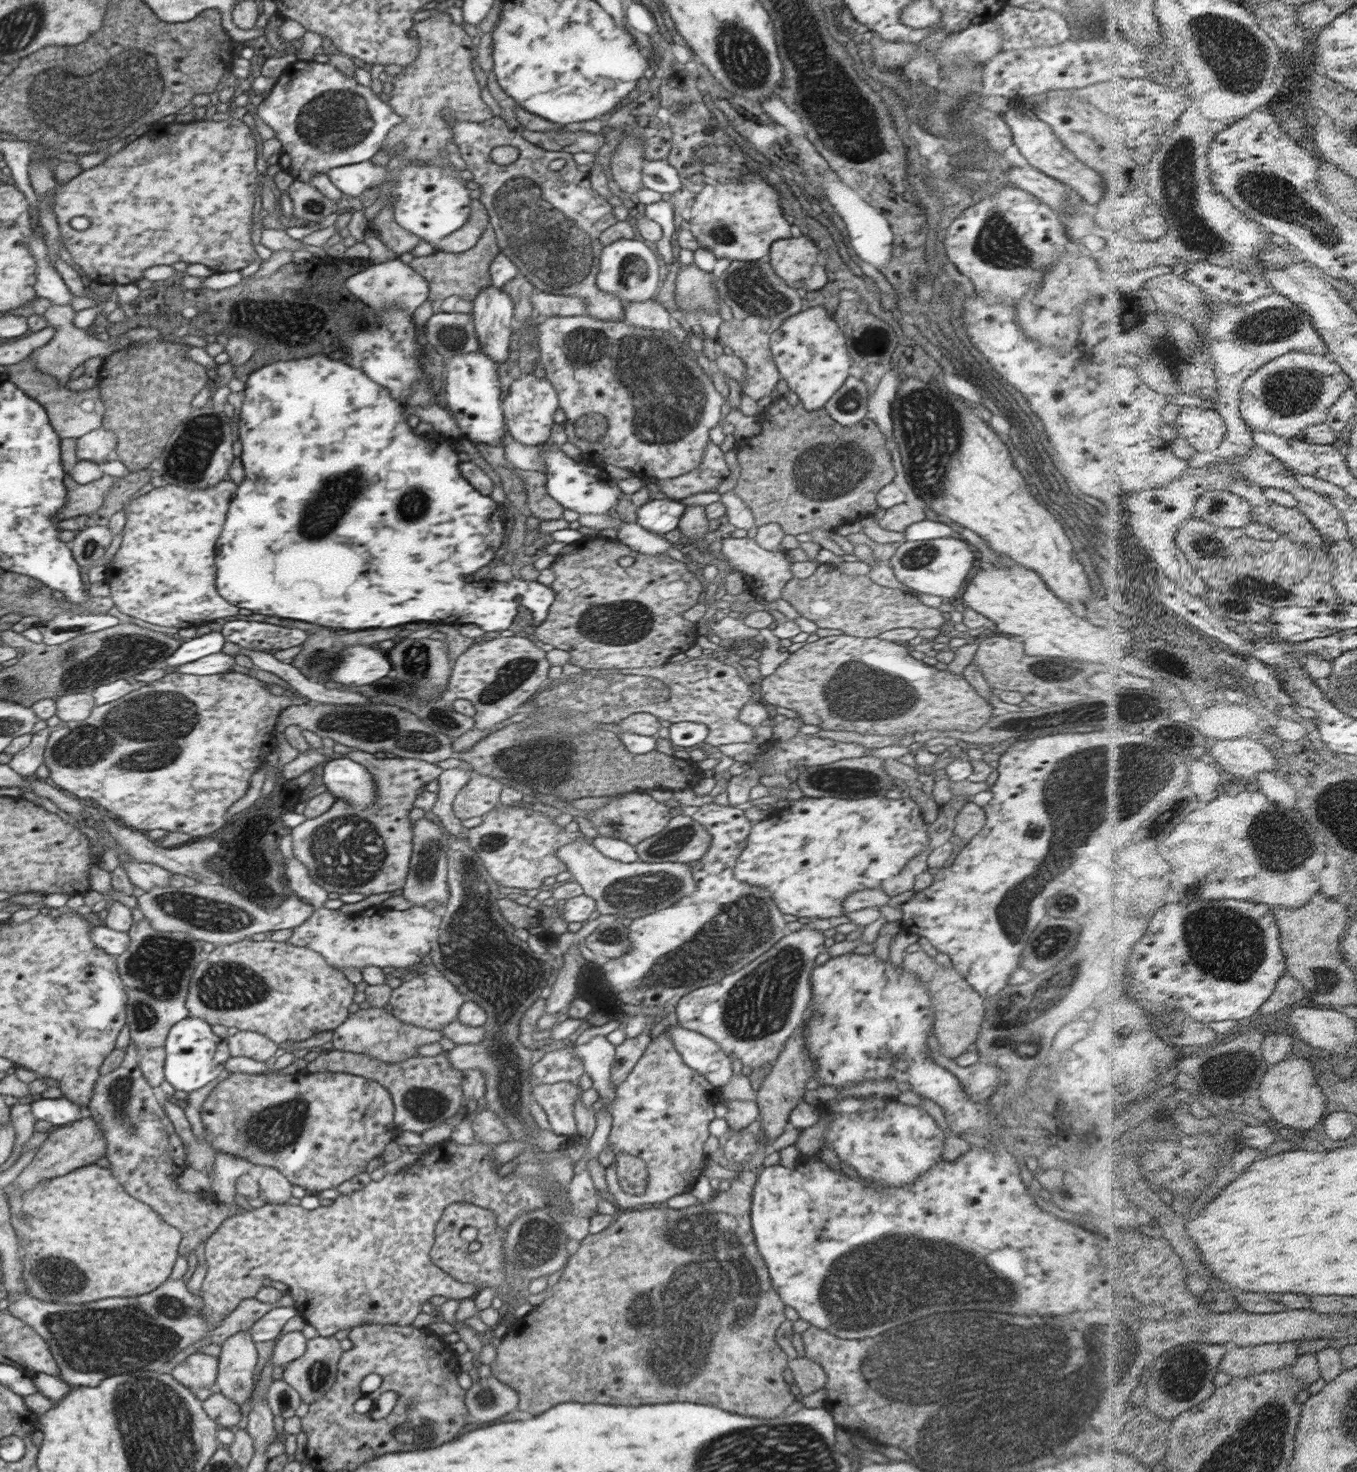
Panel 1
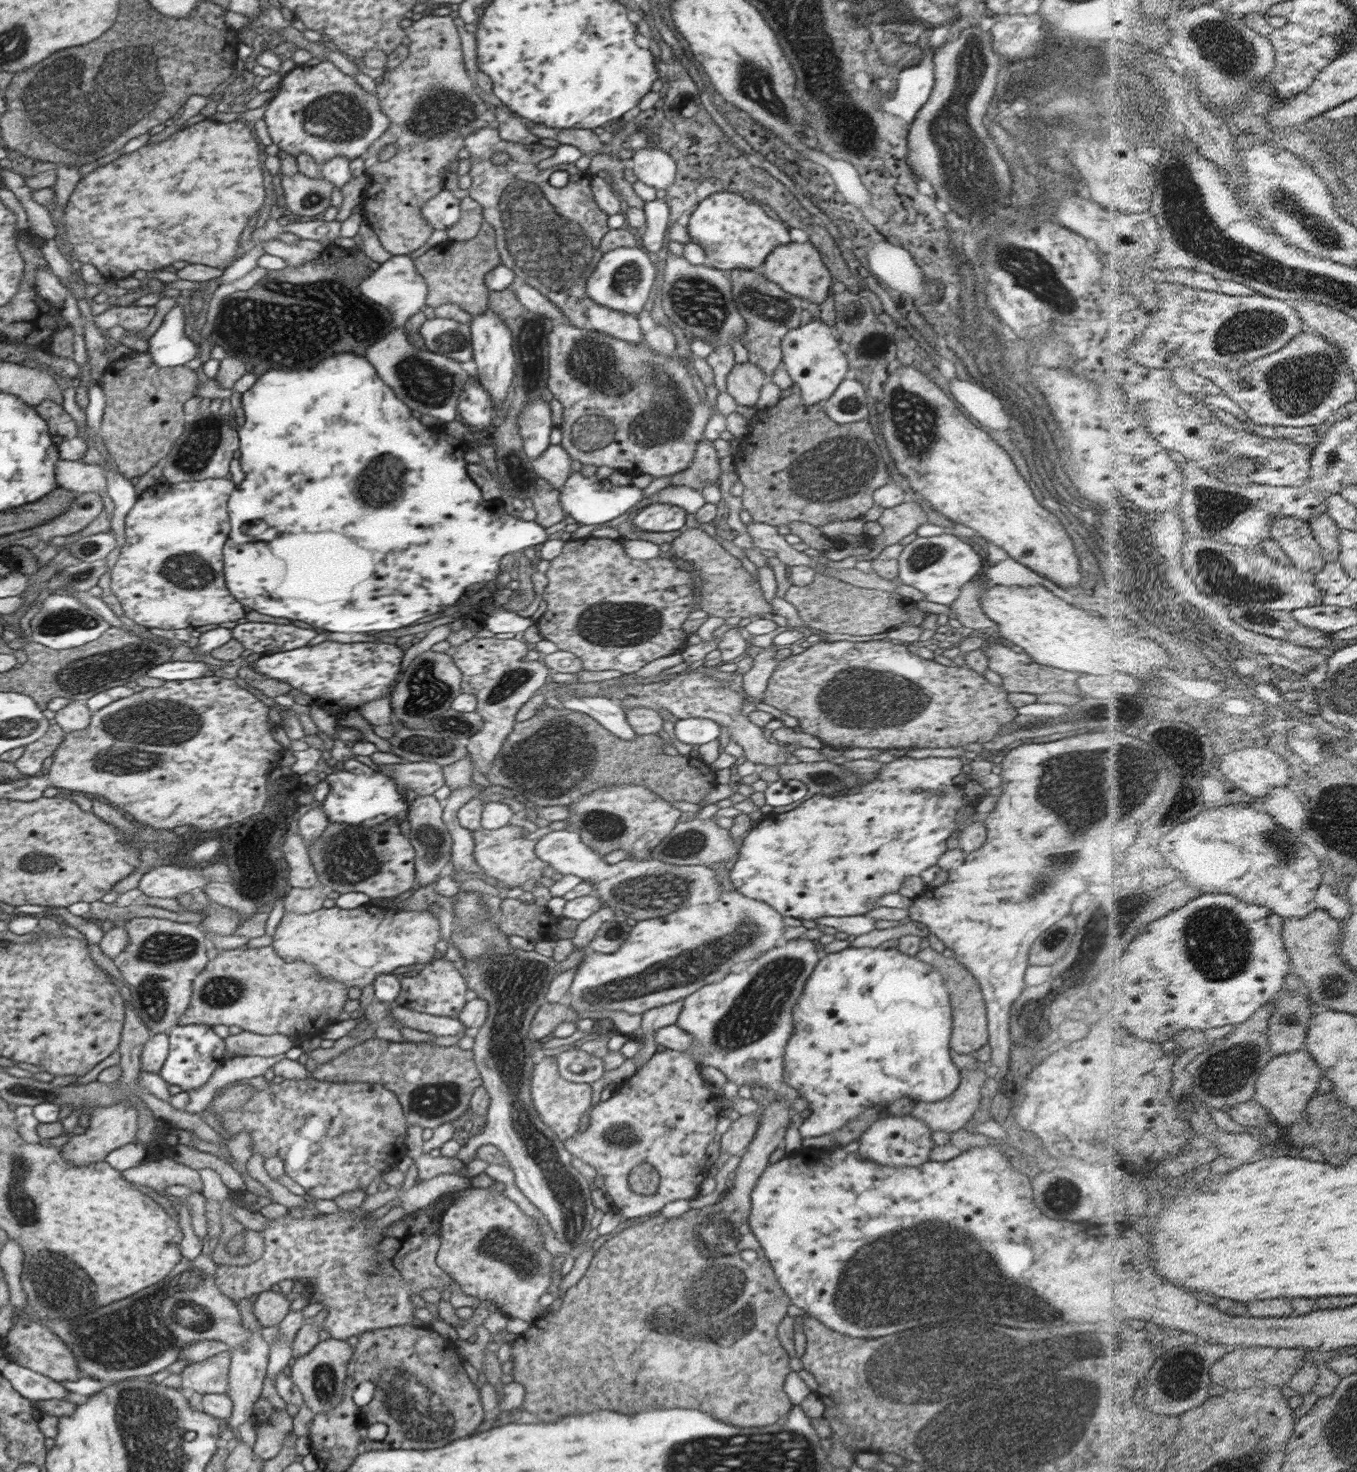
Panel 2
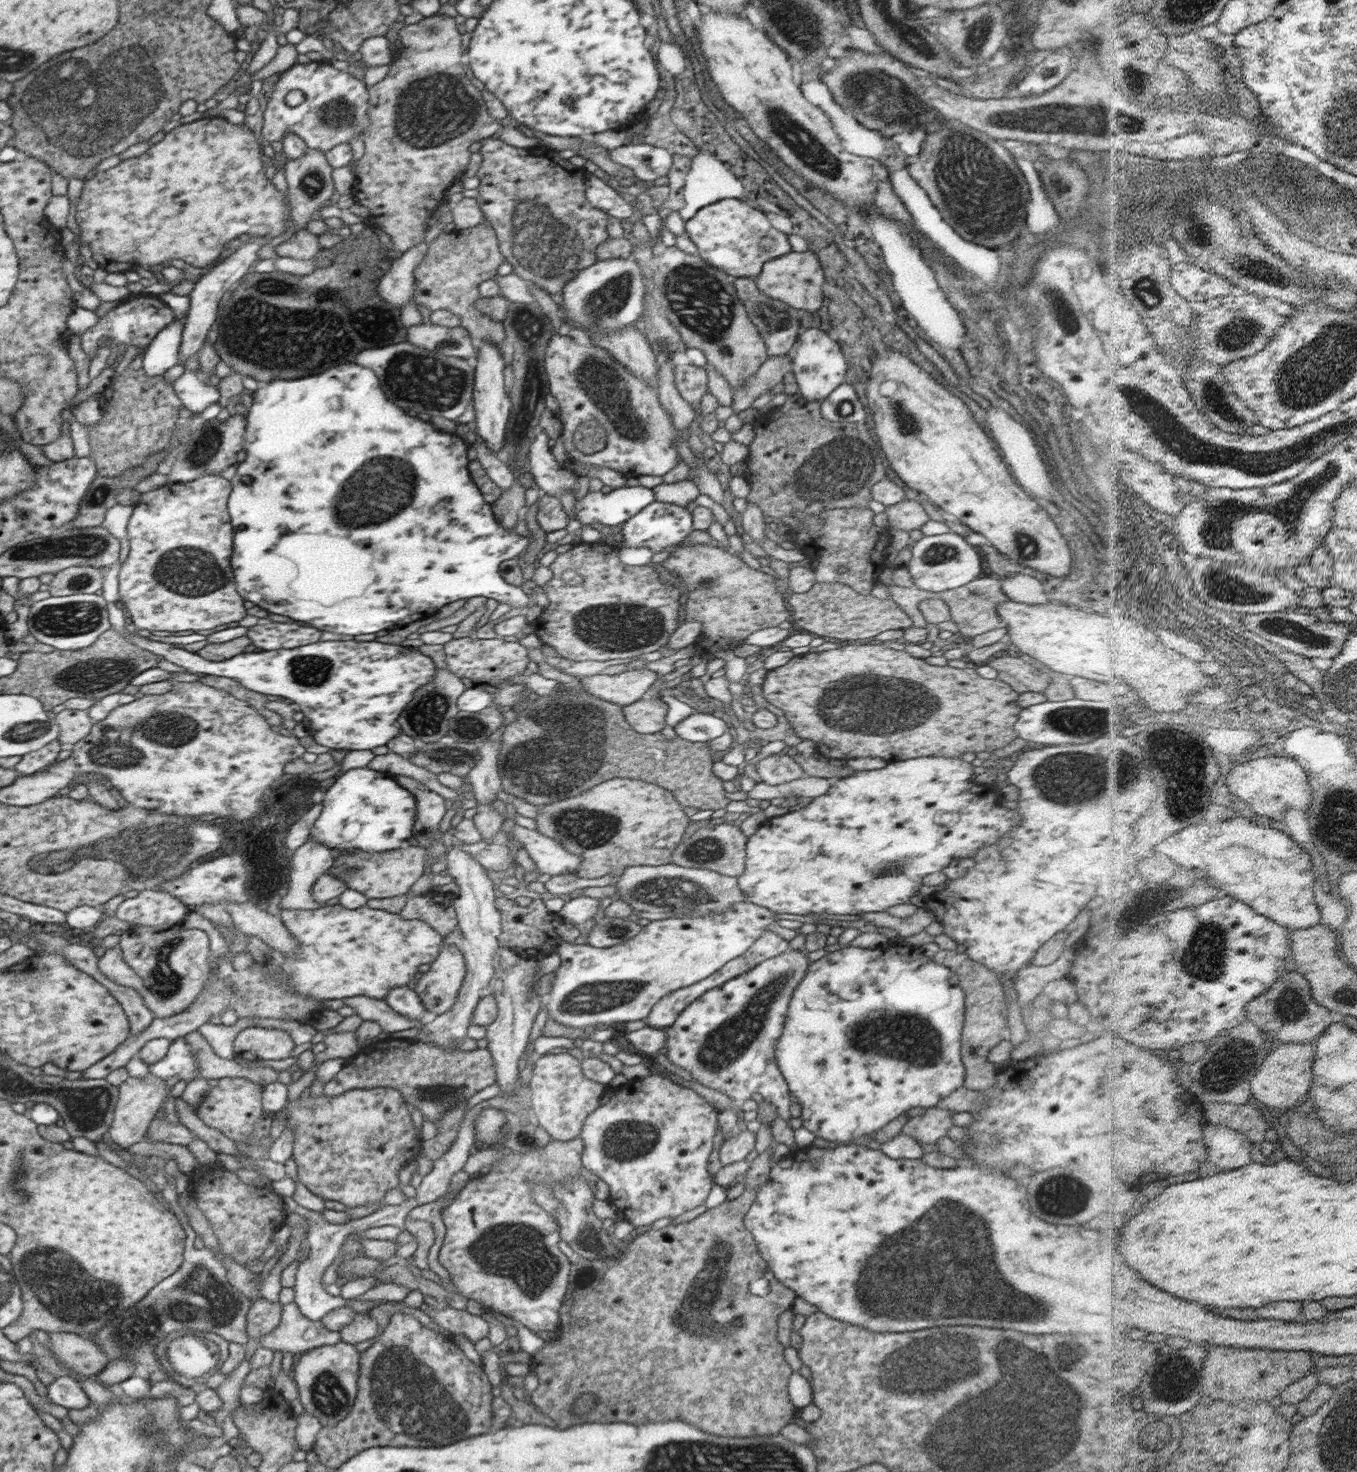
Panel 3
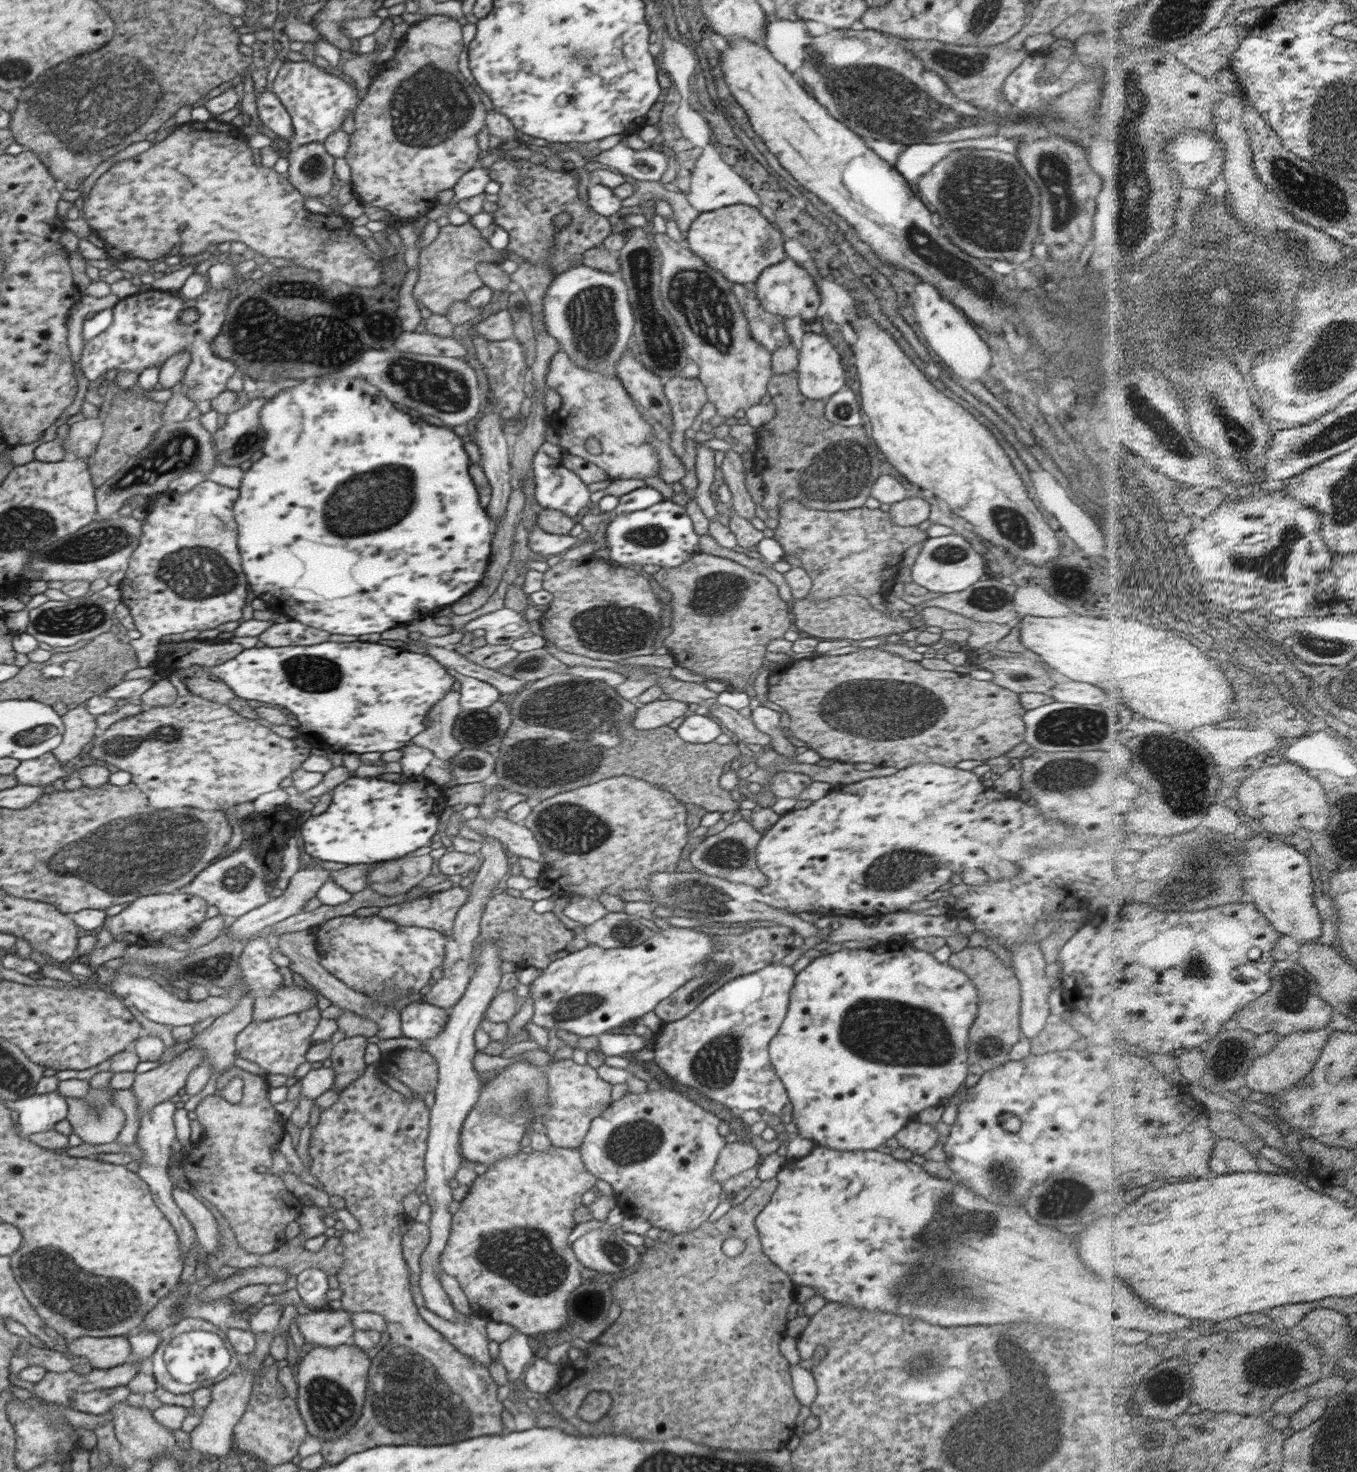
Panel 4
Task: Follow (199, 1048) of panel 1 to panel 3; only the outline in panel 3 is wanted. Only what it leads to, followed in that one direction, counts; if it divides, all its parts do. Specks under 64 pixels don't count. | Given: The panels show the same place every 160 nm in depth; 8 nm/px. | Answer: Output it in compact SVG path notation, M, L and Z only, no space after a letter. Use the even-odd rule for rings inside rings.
M184 1037L172 1040L166 1056L156 1064L148 1066L149 1073L164 1080L171 1076L180 1076L180 1080L187 1083L197 1078L196 1059L192 1055L192 1047L183 1039Z

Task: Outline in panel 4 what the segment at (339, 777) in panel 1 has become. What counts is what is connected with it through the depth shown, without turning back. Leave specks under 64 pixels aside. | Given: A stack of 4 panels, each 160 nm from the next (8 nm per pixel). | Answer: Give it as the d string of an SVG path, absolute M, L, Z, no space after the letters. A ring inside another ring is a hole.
M352 776L332 790L332 801L329 807L319 815L311 815L301 827L304 839L304 851L312 858L346 865L374 866L411 855L418 849L429 846L434 834L442 831L438 822L444 806L444 793L436 792L435 788L421 777L411 777L404 784L387 782L375 778L357 778Z

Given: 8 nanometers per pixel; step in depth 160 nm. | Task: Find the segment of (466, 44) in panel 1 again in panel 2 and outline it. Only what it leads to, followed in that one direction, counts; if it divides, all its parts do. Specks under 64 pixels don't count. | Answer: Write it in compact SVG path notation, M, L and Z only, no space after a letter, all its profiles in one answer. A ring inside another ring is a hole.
M427 14L404 28L410 39L409 54L396 68L385 71L375 94L382 112L389 118L388 128L370 145L364 157L369 182L361 197L362 214L367 225L377 234L381 246L391 256L410 255L422 248L433 233L423 217L421 206L444 189L444 181L452 162L459 160L458 152L465 148L464 141L479 128L495 126L492 107L482 101L474 91L474 78L465 68L459 31L454 19Z

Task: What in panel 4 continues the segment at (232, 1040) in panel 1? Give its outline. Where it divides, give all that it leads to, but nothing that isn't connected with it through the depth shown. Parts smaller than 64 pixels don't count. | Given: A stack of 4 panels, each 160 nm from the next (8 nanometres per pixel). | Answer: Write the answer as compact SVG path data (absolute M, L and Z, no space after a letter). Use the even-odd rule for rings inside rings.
M312 1006L310 1010L276 1020L251 1021L236 1037L237 1056L259 1064L267 1073L294 1077L296 1068L305 1061L306 1053L314 1043L312 1035L320 1022L320 1012L317 1006Z

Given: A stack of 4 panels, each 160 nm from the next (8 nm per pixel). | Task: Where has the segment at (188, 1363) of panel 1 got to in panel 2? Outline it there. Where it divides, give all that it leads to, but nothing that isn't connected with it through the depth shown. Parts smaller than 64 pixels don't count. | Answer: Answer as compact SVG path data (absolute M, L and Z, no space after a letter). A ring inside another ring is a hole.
M220 1352L204 1361L187 1365L180 1373L179 1387L192 1388L200 1394L224 1394L229 1387L229 1366L231 1363L231 1352Z

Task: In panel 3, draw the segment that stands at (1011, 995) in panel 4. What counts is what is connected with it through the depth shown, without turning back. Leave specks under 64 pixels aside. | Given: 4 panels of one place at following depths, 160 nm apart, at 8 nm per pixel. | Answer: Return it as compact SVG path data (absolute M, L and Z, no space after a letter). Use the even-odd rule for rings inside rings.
M942 949L932 958L934 962L947 966L959 976L959 985L965 992L967 1012L961 1036L961 1055L964 1056L964 1048L968 1048L968 1054L988 1056L990 1050L1002 1042L1002 1038L1008 1037L1009 1032L1006 1024L1004 989L998 974L982 963L976 963L966 953L955 950Z

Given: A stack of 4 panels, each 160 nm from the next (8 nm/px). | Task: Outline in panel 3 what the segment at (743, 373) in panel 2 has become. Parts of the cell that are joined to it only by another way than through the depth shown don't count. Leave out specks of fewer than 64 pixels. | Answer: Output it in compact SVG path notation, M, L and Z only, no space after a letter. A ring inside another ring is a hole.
M786 355L769 357L759 368L759 371L755 372L755 376L747 378L738 389L732 390L731 407L735 414L751 407L754 400L782 381L784 377L782 367L790 362L791 357Z

